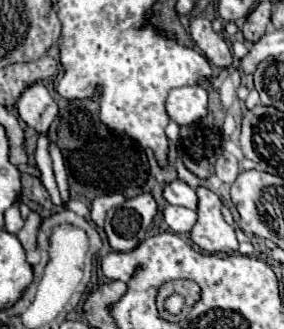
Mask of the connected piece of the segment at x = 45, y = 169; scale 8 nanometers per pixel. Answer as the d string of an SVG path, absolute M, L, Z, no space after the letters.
M38 133L38 147L36 147L36 163L38 163L38 171L40 171L40 181L44 183L46 191L50 193L50 199L56 207L62 207L62 199L52 175L52 159L50 159L50 137L46 133Z

